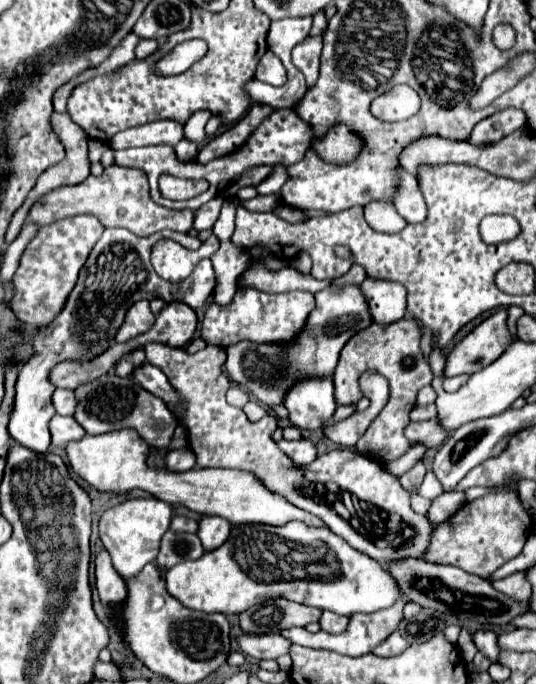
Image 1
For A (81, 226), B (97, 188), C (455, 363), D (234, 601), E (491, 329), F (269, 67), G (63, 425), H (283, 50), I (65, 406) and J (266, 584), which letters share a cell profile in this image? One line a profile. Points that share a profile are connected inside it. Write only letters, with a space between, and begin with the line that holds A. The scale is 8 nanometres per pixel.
A
B
C E
D J
F
G
H
I

